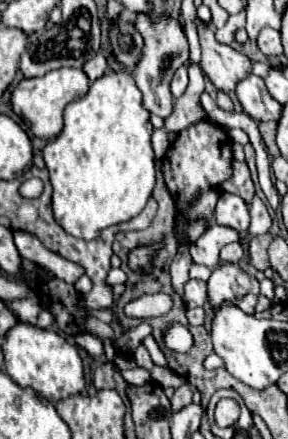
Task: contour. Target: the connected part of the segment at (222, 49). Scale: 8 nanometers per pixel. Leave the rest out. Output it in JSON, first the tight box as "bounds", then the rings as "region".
{"bounds":[195,17,251,93],"region":[[[199,17],[195,19],[195,27],[203,51],[203,59],[201,59],[203,73],[217,89],[225,93],[235,91],[237,79],[241,79],[241,75],[251,73],[251,61],[243,53],[235,51],[233,47],[219,43],[215,39],[215,31],[207,27]]]}

